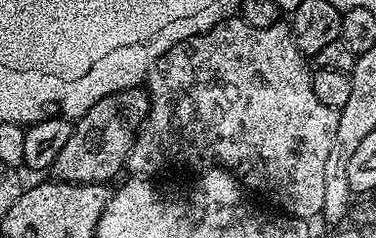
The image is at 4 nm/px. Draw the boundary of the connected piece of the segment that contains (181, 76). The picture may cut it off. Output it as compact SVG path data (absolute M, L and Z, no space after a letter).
M234 16L228 21L218 23L218 27L210 27L210 31L206 31L202 35L194 35L190 39L186 39L182 43L178 43L174 47L170 47L170 51L166 51L166 55L162 55L154 63L154 67L148 73L148 80L146 82L146 92L148 94L148 114L146 119L142 123L142 127L138 131L138 135L134 139L134 143L130 147L130 155L128 156L128 163L126 166L129 174L138 177L147 177L149 179L155 178L155 173L160 173L163 169L184 169L189 165L190 168L196 169L192 171L203 171L210 168L225 169L227 173L231 173L241 185L244 186L245 190L249 194L256 195L255 193L261 193L266 200L272 205L277 205L280 209L285 209L287 216L292 219L309 219L308 217L314 217L314 219L320 217L322 211L322 203L326 199L326 159L330 156L330 147L334 147L334 135L338 135L338 119L340 118L339 112L330 107L326 107L326 103L322 103L322 99L318 99L318 95L314 95L314 87L312 86L312 75L313 70L308 69L309 62L306 60L304 54L298 51L298 47L294 43L292 38L292 30L287 24L281 23L274 27L250 27L250 23L240 20L239 16Z

